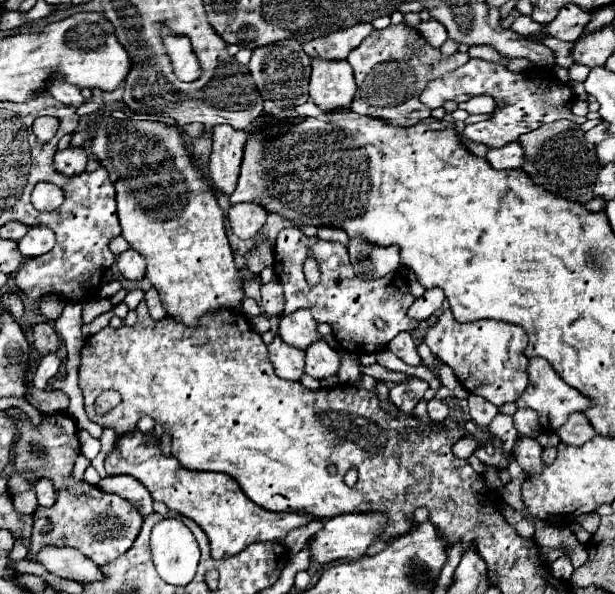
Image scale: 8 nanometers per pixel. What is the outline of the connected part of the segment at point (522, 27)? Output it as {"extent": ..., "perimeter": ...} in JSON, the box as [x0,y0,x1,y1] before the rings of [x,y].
{"extent":[511,16,545,36],"perimeter":[[[517,16],[517,18],[513,20],[513,24],[511,24],[511,30],[517,32],[517,34],[521,34],[521,36],[535,34],[535,32],[539,32],[539,30],[543,30],[543,28],[545,28],[545,26],[533,22],[531,16]]]}

